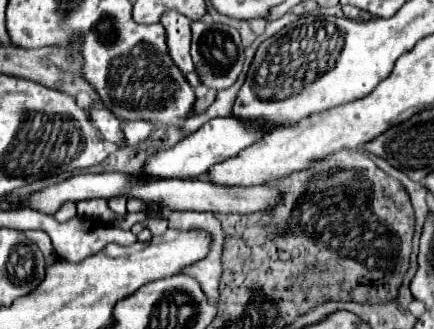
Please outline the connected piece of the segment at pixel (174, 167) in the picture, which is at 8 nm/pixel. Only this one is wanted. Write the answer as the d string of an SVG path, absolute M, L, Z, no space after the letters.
M236 116L228 118L212 118L200 130L180 140L174 148L156 152L154 158L146 162L140 174L148 174L148 178L200 178L214 164L224 162L228 158L238 156L244 148L256 144L270 130L268 122L262 120L242 120Z

